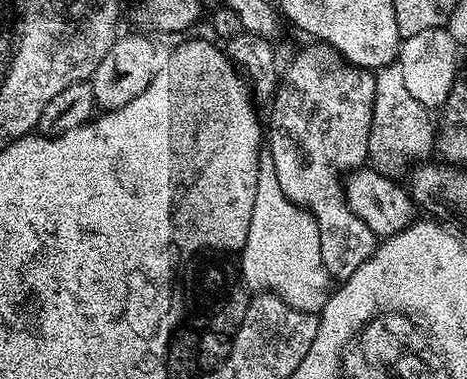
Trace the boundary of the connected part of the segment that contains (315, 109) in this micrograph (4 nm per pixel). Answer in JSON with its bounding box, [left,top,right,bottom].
[268,44,376,280]

